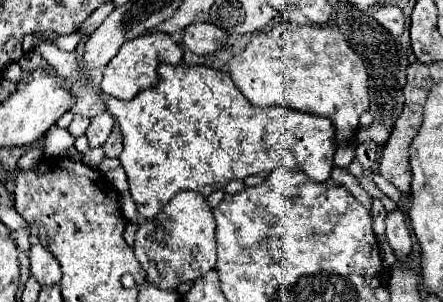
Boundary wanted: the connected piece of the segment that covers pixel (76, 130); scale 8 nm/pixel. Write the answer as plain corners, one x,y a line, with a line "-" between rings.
75,116
73,118
73,122
71,122
71,126
69,126
69,132
73,134
73,136
81,136
81,134
85,134
85,130
87,130
87,126
89,126
89,118
85,118
85,116

